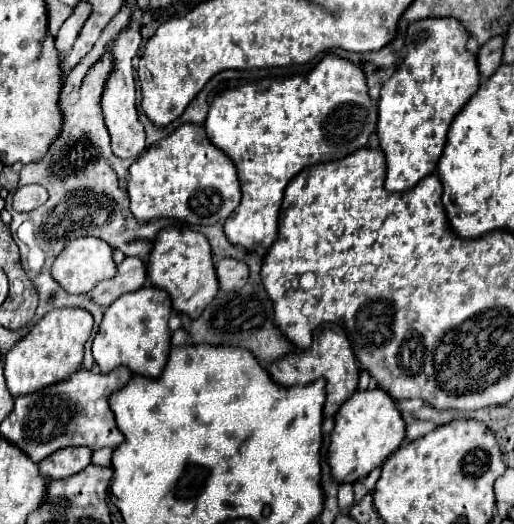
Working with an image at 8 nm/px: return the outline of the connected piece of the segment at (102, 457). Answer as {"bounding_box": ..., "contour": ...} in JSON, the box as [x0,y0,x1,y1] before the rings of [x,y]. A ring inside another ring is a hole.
{"bounding_box":[92,447,112,465],"contour":[[[108,447],[92,453],[92,465],[110,465],[110,461],[112,461],[112,449]]]}

